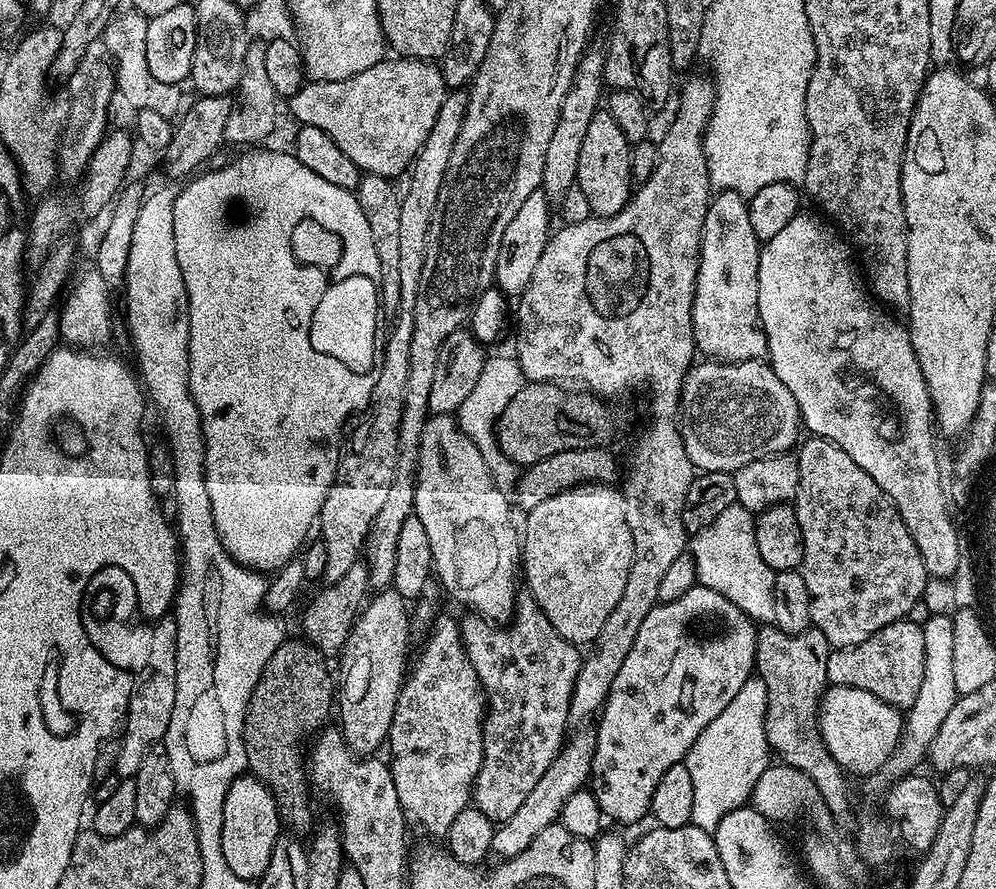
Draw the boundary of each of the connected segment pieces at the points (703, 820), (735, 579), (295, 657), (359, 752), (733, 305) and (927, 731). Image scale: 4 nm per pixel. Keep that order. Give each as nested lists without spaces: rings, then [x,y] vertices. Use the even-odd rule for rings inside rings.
[[[749,678],[742,686],[742,690],[738,690],[738,694],[734,694],[734,698],[730,698],[726,710],[722,710],[722,714],[718,714],[718,718],[714,718],[714,722],[710,722],[710,726],[706,726],[706,730],[702,730],[702,734],[698,734],[694,746],[690,746],[686,763],[690,770],[690,778],[694,782],[694,810],[692,811],[694,826],[715,833],[718,822],[722,822],[722,818],[726,818],[726,814],[730,814],[730,810],[738,810],[749,803],[748,795],[755,790],[760,775],[768,768],[770,749],[766,738],[767,709],[766,682],[762,682],[758,678]]]
[[[734,503],[710,526],[695,533],[690,540],[690,555],[696,567],[696,578],[701,588],[718,590],[722,598],[730,598],[734,606],[744,608],[744,592],[764,592],[774,590],[776,573],[758,554],[756,541],[756,516],[741,504]]]
[[[300,638],[297,640],[285,639],[280,648],[274,650],[270,662],[266,662],[260,680],[250,694],[244,715],[244,749],[248,759],[247,771],[268,787],[276,808],[280,812],[281,825],[292,834],[308,831],[311,833],[314,828],[312,800],[308,797],[310,776],[306,771],[305,753],[304,756],[300,753],[300,743],[308,735],[311,737],[317,730],[323,729],[329,723],[328,715],[331,712],[333,715],[334,712],[334,676],[332,680],[327,666],[323,663],[327,664],[322,659],[319,650],[312,647],[311,644]]]
[[[389,586],[375,593],[376,597],[369,599],[360,609],[355,622],[352,624],[352,633],[344,644],[342,661],[344,660],[344,677],[338,680],[338,727],[348,743],[348,749],[357,756],[371,757],[381,747],[385,747],[388,731],[394,718],[394,706],[400,697],[400,691],[410,668],[410,652],[408,656],[408,636],[413,635],[410,623],[410,608],[398,594],[396,589]]]
[[[717,191],[713,195],[706,214],[700,243],[700,265],[696,279],[696,293],[692,307],[692,329],[699,355],[716,362],[758,360],[768,355],[768,339],[760,324],[758,310],[758,262],[761,241],[756,239],[750,227],[748,200],[737,192]]]
[[[932,614],[928,621],[923,621],[924,641],[926,642],[926,666],[922,690],[918,690],[918,698],[911,708],[907,709],[903,721],[903,735],[899,744],[889,757],[886,768],[899,778],[911,773],[919,760],[923,761],[928,748],[934,742],[934,734],[938,734],[938,726],[942,726],[946,714],[956,705],[958,693],[954,682],[954,626],[952,617]]]

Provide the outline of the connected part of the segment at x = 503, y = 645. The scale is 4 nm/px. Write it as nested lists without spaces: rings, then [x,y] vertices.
[[[526,590],[521,591],[519,595],[517,595],[516,611],[507,626],[497,626],[495,623],[485,620],[483,616],[477,616],[475,614],[468,614],[465,620],[461,619],[459,626],[460,640],[464,643],[466,654],[478,674],[480,685],[484,687],[486,697],[484,761],[476,775],[476,782],[472,785],[472,800],[474,801],[474,807],[482,810],[482,814],[486,814],[486,818],[490,818],[493,822],[503,822],[509,820],[510,817],[518,811],[518,806],[522,806],[522,802],[526,802],[526,794],[530,794],[530,790],[534,790],[534,786],[538,786],[538,778],[542,778],[542,774],[546,774],[546,770],[554,762],[554,758],[561,752],[561,749],[566,743],[564,731],[570,728],[568,718],[570,714],[570,698],[574,694],[574,684],[578,678],[578,672],[582,663],[582,652],[577,645],[570,643],[566,638],[562,638],[562,634],[558,634],[558,630],[554,630],[554,626],[550,626],[550,620],[546,618],[546,614],[542,614],[538,602],[534,602],[534,598]]]

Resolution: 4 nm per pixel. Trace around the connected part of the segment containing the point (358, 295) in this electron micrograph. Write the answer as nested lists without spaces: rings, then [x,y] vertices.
[[[256,146],[251,150],[244,150],[237,160],[216,168],[213,172],[204,170],[195,178],[189,179],[188,184],[176,193],[174,202],[174,246],[178,254],[178,270],[182,270],[182,282],[186,286],[188,295],[188,321],[190,322],[190,342],[188,343],[188,373],[190,374],[190,394],[198,406],[198,414],[204,420],[204,445],[206,446],[206,491],[210,493],[210,510],[214,514],[214,526],[218,530],[218,538],[222,546],[234,557],[239,564],[261,574],[275,574],[289,559],[305,547],[309,539],[308,531],[313,531],[314,525],[320,519],[322,502],[326,502],[326,494],[330,486],[336,481],[336,468],[340,465],[340,450],[342,447],[342,429],[349,423],[353,414],[359,413],[368,404],[372,387],[376,381],[378,371],[378,336],[376,331],[380,328],[382,305],[380,302],[380,283],[382,282],[382,269],[378,266],[378,253],[374,251],[374,238],[370,238],[370,226],[366,226],[366,214],[362,214],[362,206],[358,206],[355,195],[342,186],[334,186],[334,182],[326,182],[326,178],[314,174],[307,166],[302,166],[298,158],[291,152],[275,152],[269,146]]]

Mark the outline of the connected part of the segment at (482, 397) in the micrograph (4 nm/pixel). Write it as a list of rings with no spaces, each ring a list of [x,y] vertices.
[[[489,355],[482,366],[482,374],[478,374],[478,382],[474,382],[474,391],[466,397],[466,402],[462,402],[458,413],[460,429],[472,439],[474,446],[478,446],[486,466],[492,472],[492,477],[501,486],[515,485],[518,479],[518,468],[510,458],[506,458],[506,454],[502,454],[498,446],[496,419],[502,414],[502,410],[506,410],[506,406],[510,406],[510,398],[514,398],[514,394],[518,394],[518,390],[524,387],[525,383],[515,355]]]

